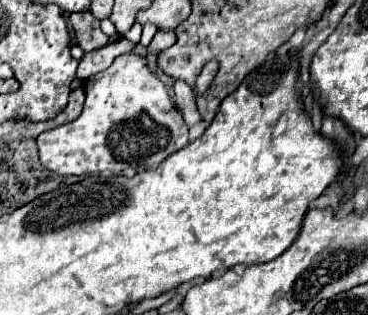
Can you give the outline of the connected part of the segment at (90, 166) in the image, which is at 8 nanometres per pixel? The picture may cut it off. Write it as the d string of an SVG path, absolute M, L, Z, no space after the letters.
M128 52L128 54L118 56L110 68L88 78L84 82L84 90L86 90L86 104L84 104L82 114L76 120L66 122L48 132L42 132L36 138L38 150L40 150L40 162L44 168L52 170L54 174L92 176L104 170L114 172L114 174L124 174L126 168L132 168L134 172L148 170L148 168L156 168L170 154L174 154L176 150L180 150L182 146L190 142L188 126L184 124L182 112L172 104L166 92L166 86L152 74L152 70L148 68L148 60L142 54Z

